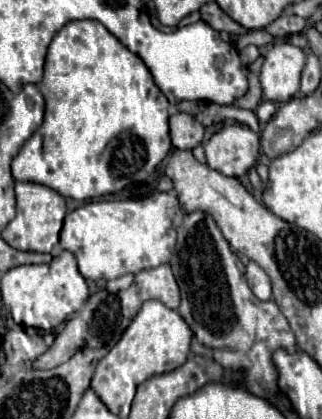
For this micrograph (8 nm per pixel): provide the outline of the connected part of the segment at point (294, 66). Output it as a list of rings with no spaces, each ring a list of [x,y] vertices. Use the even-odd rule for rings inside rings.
[[[275,43],[261,67],[263,97],[275,103],[289,101],[299,91],[299,77],[305,67],[305,53],[291,43]]]

